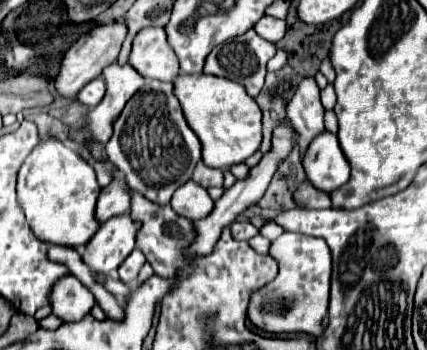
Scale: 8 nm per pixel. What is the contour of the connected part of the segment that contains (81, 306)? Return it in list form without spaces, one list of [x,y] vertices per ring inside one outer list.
[[[66,276],[56,282],[56,288],[52,290],[52,310],[56,316],[64,318],[66,322],[82,320],[90,314],[90,310],[96,306],[94,294],[74,276]]]

